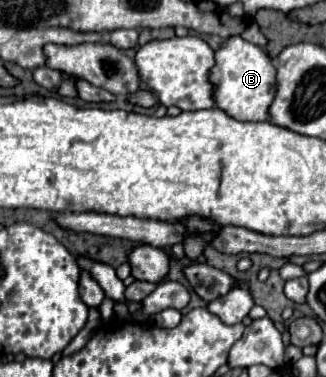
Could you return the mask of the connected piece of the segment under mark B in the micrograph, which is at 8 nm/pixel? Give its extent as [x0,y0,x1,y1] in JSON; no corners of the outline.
[209,36,277,122]

